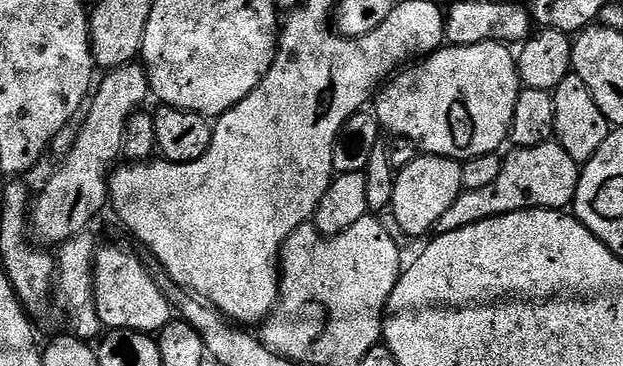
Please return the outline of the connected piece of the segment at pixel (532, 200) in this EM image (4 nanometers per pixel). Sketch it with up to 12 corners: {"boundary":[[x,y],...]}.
{"boundary":[[557,141],[514,147],[496,181],[436,221],[452,233],[573,204],[580,165]]}

